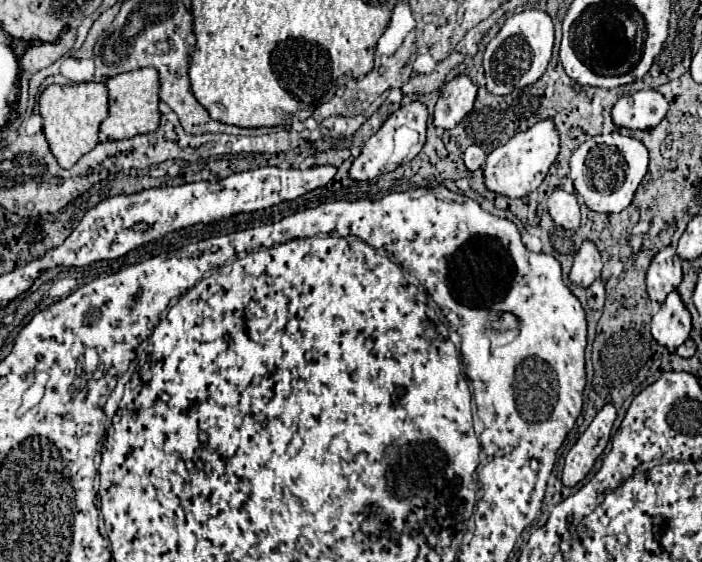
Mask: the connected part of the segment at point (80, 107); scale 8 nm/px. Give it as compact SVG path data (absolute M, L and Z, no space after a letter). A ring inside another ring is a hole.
M97 82L69 86L51 84L39 96L39 110L43 118L43 132L53 156L61 168L71 168L99 142L99 124L107 116L107 86Z

